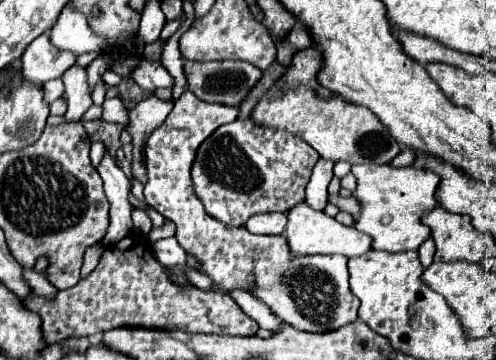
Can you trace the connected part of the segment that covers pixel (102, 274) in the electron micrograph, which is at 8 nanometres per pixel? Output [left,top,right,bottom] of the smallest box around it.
[26,232,258,344]

